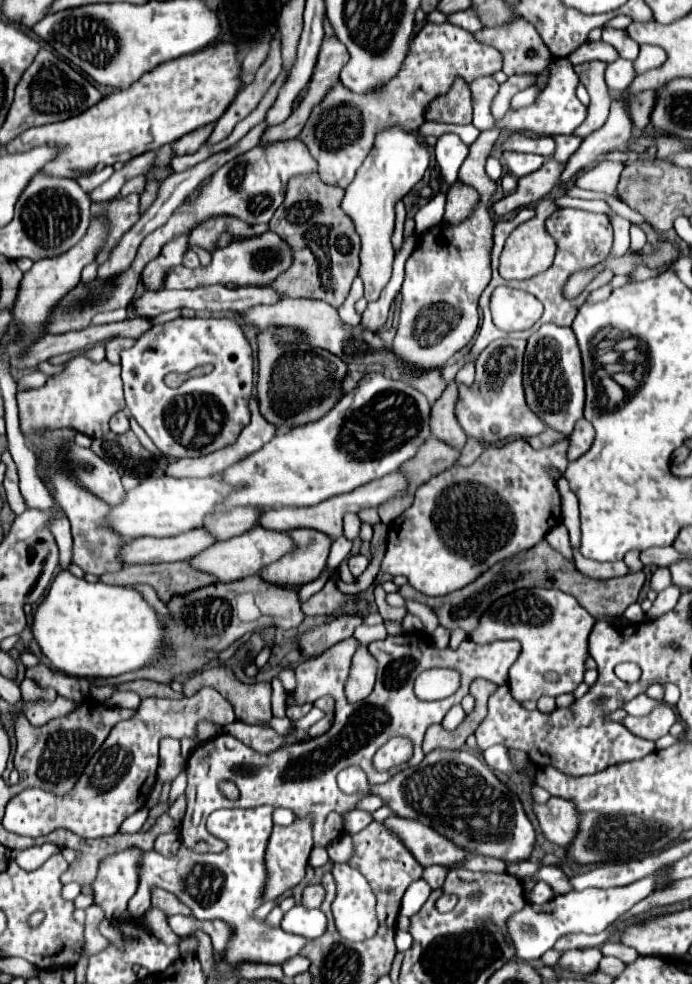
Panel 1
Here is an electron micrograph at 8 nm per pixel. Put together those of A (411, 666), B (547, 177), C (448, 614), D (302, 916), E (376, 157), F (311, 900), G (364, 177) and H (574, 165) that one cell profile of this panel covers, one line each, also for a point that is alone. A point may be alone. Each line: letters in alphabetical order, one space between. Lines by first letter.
A
B
C
D
E G
F
H

